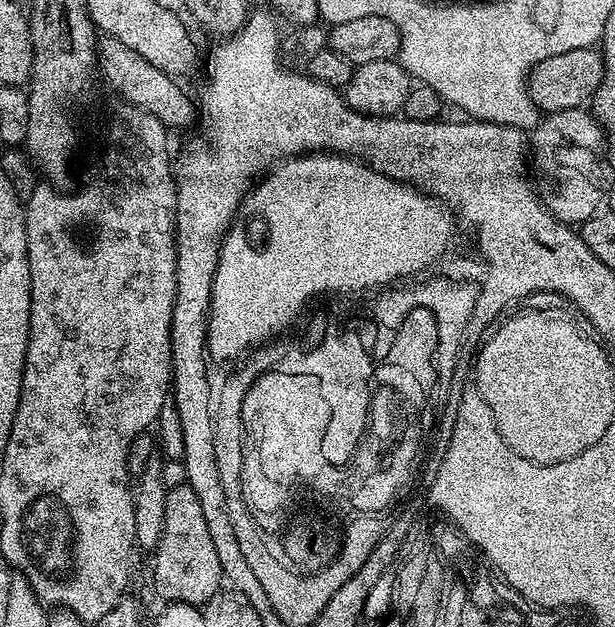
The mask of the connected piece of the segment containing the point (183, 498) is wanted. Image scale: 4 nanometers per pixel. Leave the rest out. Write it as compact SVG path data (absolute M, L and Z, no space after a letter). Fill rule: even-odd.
M188 483L169 489L164 505L163 534L154 557L154 592L166 604L203 606L218 593L224 581L220 557L204 523L204 513L196 493Z

